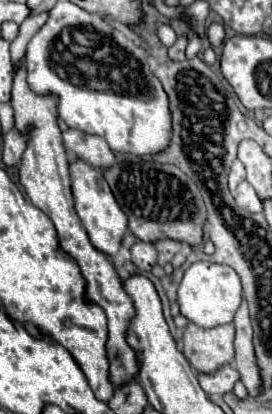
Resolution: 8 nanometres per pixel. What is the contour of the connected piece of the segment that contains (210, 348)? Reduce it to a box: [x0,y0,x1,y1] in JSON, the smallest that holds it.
[182,324,234,372]

